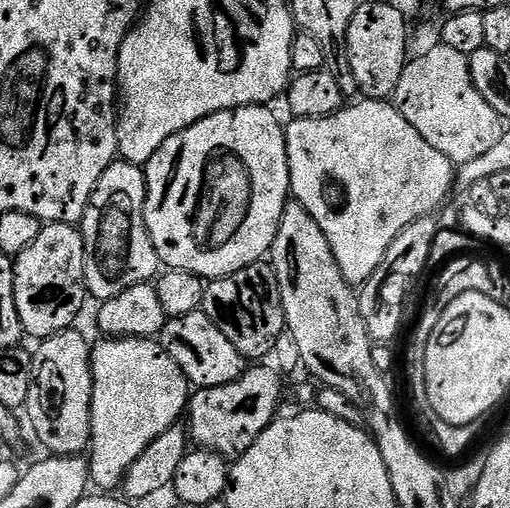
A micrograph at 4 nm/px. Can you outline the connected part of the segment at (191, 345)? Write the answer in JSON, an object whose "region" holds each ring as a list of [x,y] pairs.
{"region":[[[203,311],[168,318],[158,340],[161,347],[170,355],[170,359],[178,363],[189,386],[196,389],[222,387],[238,379],[246,368],[246,359],[238,351],[238,347],[234,347],[234,343],[230,343],[230,339],[226,339],[226,335],[218,331],[218,327]]]}

